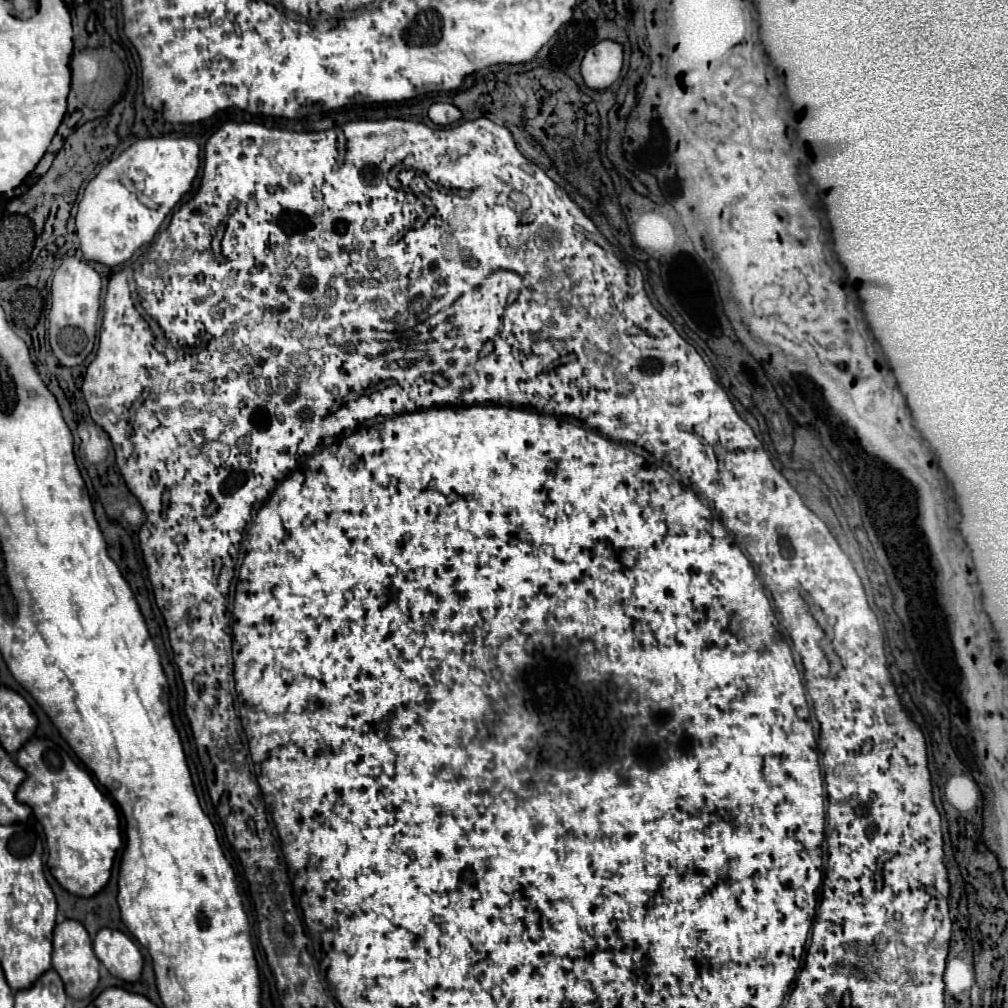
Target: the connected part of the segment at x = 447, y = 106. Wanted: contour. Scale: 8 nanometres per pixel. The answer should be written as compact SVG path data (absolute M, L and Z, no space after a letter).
M437 102L429 107L429 119L435 125L451 125L461 119L461 109L455 107L452 103Z

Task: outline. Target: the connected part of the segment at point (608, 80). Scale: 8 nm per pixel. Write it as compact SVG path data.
M601 41L591 47L581 63L581 75L591 89L611 87L623 69L623 45L617 41Z

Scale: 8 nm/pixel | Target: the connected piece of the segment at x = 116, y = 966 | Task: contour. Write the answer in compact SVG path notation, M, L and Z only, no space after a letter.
M101 929L93 941L95 955L111 975L125 983L135 983L141 977L143 957L137 945L121 931Z

